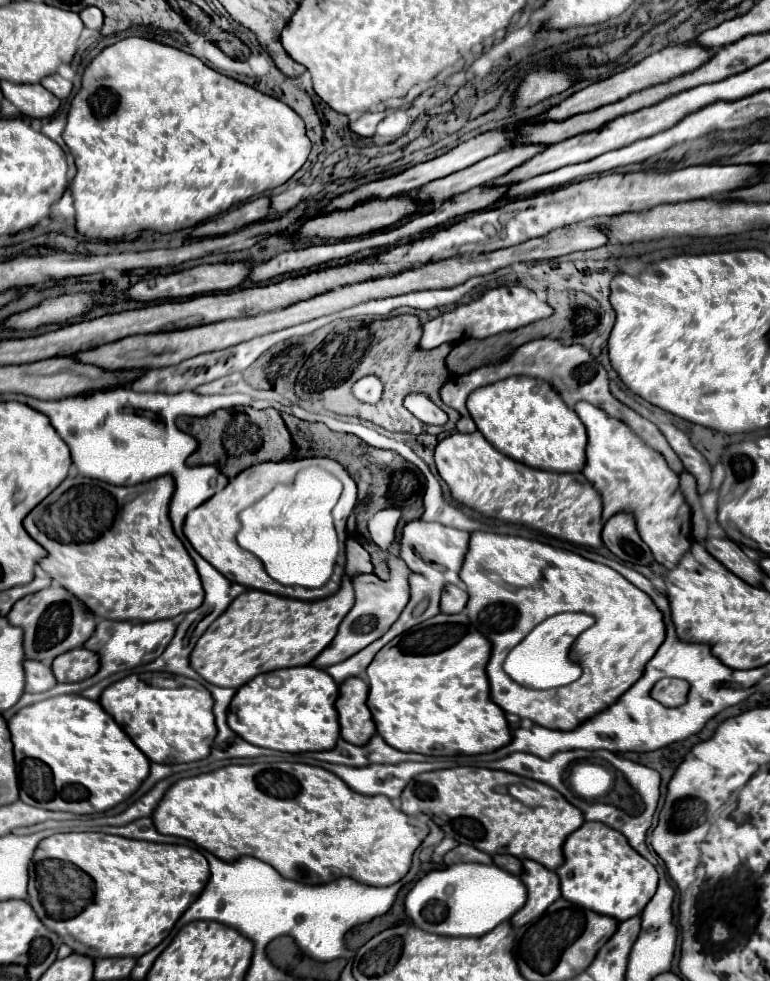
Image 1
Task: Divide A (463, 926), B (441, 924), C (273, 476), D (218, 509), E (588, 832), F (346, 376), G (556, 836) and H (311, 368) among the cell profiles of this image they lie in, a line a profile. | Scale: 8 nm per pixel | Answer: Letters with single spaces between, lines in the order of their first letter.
A B
C D
E
F H
G

